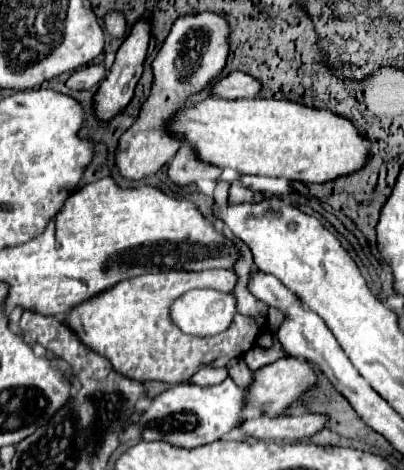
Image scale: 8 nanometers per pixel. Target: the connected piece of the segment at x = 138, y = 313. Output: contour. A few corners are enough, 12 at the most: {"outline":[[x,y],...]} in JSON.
{"outline":[[222,268],[136,276],[66,322],[114,370],[188,382],[246,354],[266,318],[188,336],[170,306],[192,288],[230,294]]}

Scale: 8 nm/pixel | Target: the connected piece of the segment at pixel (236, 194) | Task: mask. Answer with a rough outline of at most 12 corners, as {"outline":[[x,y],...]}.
{"outline":[[240,174],[230,186],[230,202],[260,202],[262,192],[244,186]]}

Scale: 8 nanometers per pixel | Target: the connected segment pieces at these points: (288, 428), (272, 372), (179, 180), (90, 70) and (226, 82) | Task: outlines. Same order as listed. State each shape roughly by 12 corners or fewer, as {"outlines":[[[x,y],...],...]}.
{"outlines":[[[260,416],[240,426],[252,438],[300,440],[328,416]],[[286,356],[254,372],[248,404],[280,414],[316,384],[308,360]],[[184,144],[168,174],[178,186],[218,180],[222,168],[200,160]],[[84,66],[76,70],[66,86],[88,90],[106,78],[106,66]],[[232,72],[214,82],[222,98],[258,98],[262,84]]]}

